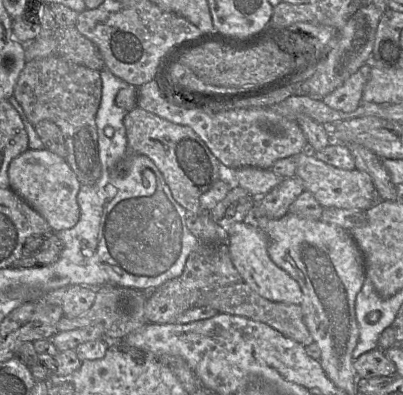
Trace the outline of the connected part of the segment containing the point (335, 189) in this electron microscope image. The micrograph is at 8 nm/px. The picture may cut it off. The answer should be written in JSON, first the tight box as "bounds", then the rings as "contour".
{"bounds":[295,149,379,211],"contour":[[[309,149],[295,155],[295,158],[297,161],[295,177],[301,179],[305,190],[312,193],[322,207],[366,211],[379,200],[368,174],[357,169],[343,170],[333,167],[316,159]]]}

